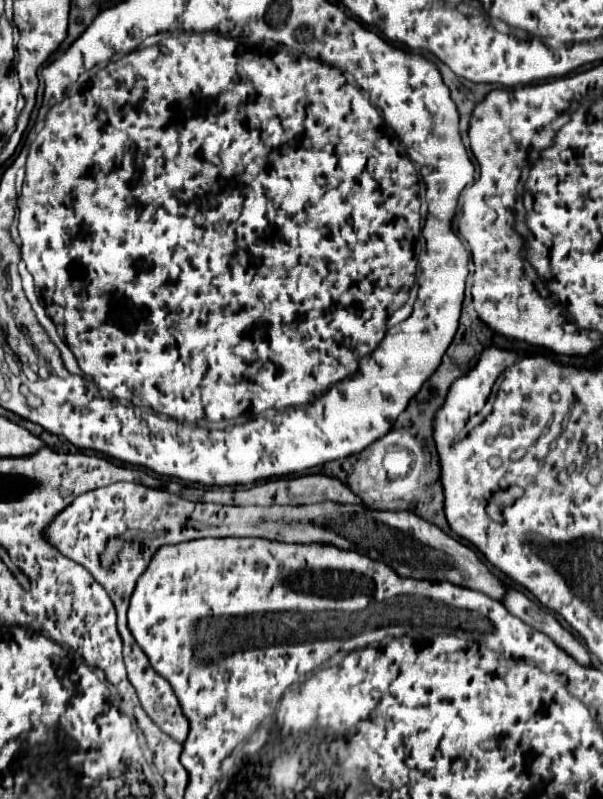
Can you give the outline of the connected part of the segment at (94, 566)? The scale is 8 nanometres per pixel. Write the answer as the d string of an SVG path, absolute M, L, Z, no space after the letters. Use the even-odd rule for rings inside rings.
M117 482L77 497L61 515L57 515L47 529L49 543L59 547L63 555L83 565L109 593L117 609L119 635L123 639L123 661L131 685L137 691L145 713L175 741L183 743L189 723L177 703L171 685L155 673L147 655L135 643L127 629L129 597L137 579L149 567L155 551L167 543L193 541L201 537L263 537L285 543L329 543L341 549L353 549L373 559L385 561L403 577L427 581L451 581L455 585L481 591L497 601L503 599L503 583L489 571L477 553L457 539L443 533L439 527L427 523L409 511L375 511L357 505L317 503L317 505L271 505L271 507L231 507L217 503L193 503L166 489L151 488L134 482ZM111 539L123 539L119 559L111 569L103 569L101 555Z

